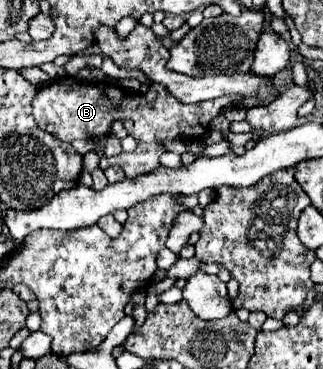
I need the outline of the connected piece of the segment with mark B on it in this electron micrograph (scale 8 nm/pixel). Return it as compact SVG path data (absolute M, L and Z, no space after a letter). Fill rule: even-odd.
M62 77L40 87L32 105L38 127L68 143L76 139L105 137L110 133L114 120L124 121L126 131L138 141L138 147L128 155L112 157L112 161L102 163L100 169L120 165L128 179L136 179L138 175L152 173L160 167L158 159L162 153L166 153L166 147L162 145L164 139L202 137L208 131L210 121L222 111L222 107L230 107L234 103L232 99L212 99L196 105L184 105L176 97L172 97L172 93L160 83L152 83L146 94L129 94L104 83L94 85L78 81L74 77Z

